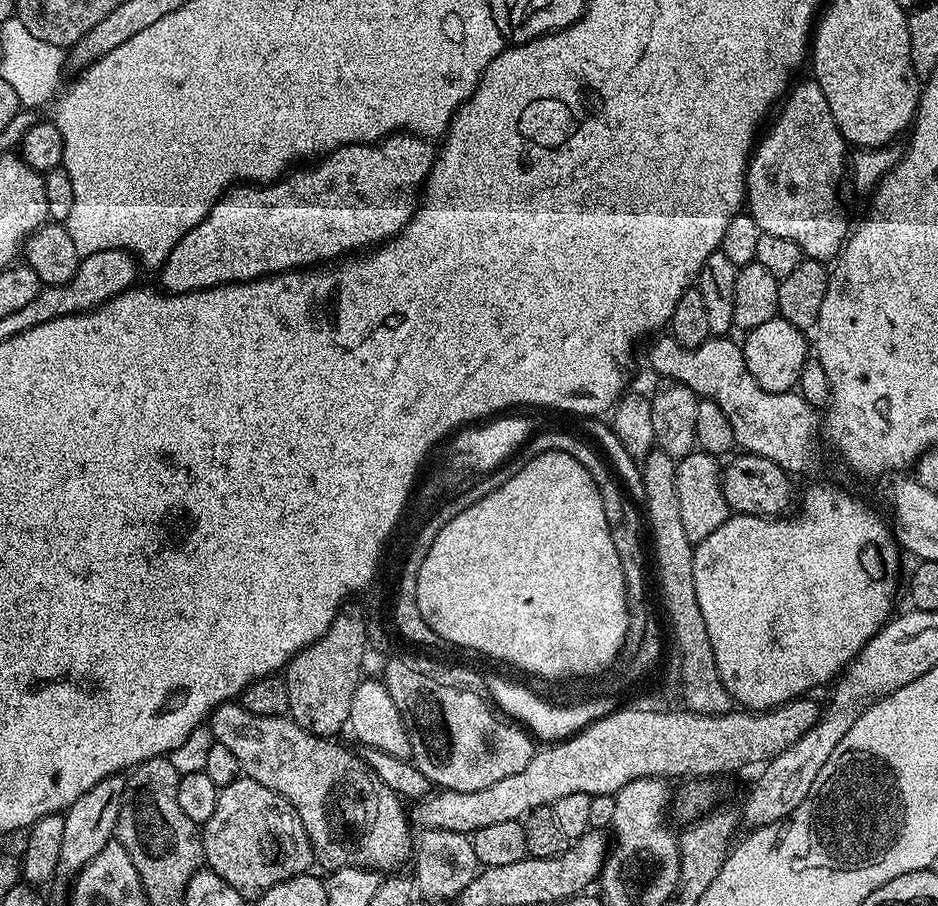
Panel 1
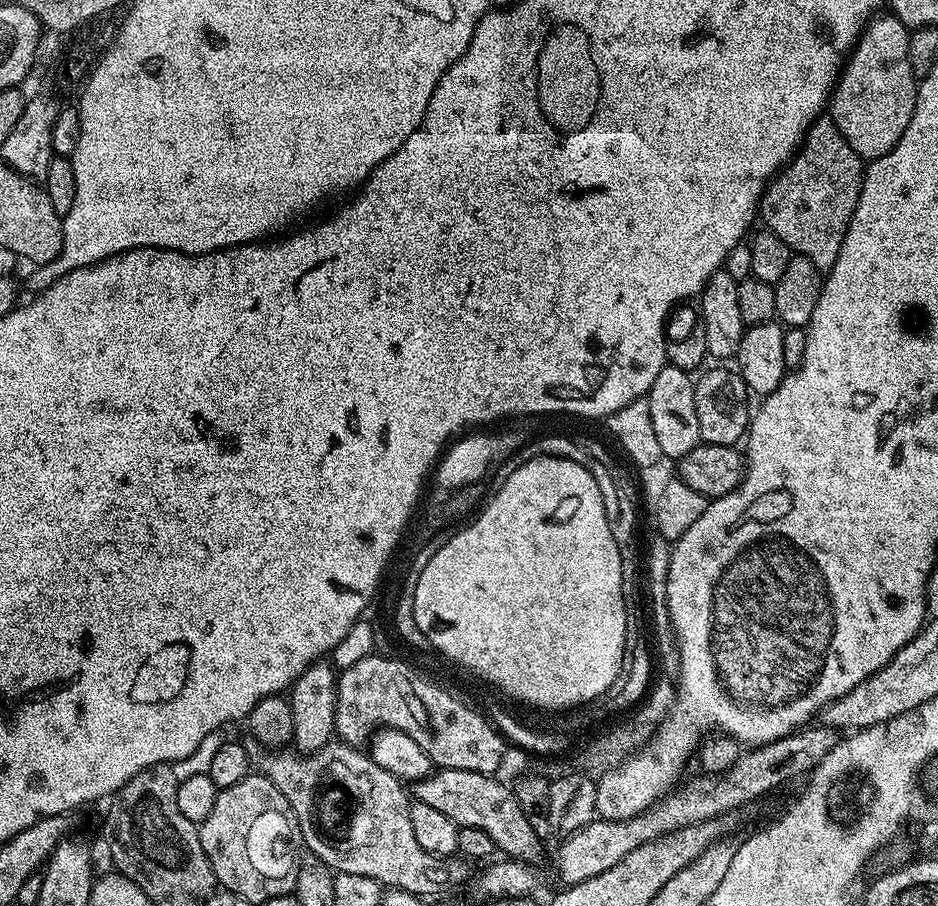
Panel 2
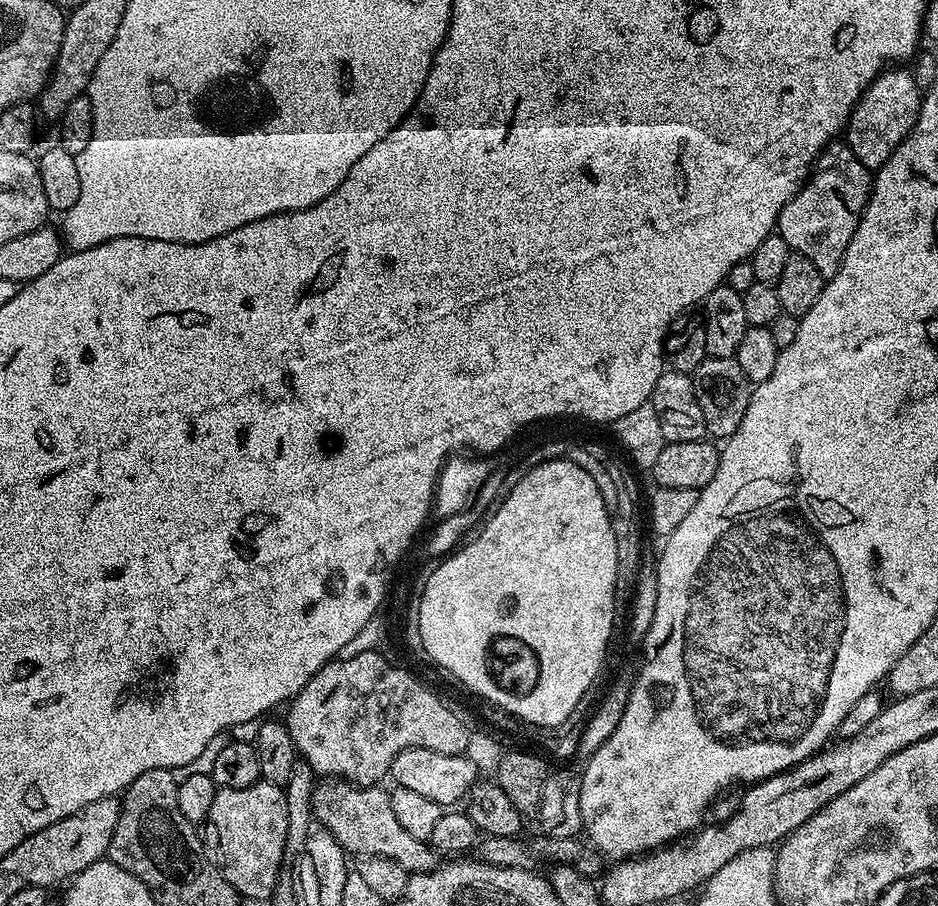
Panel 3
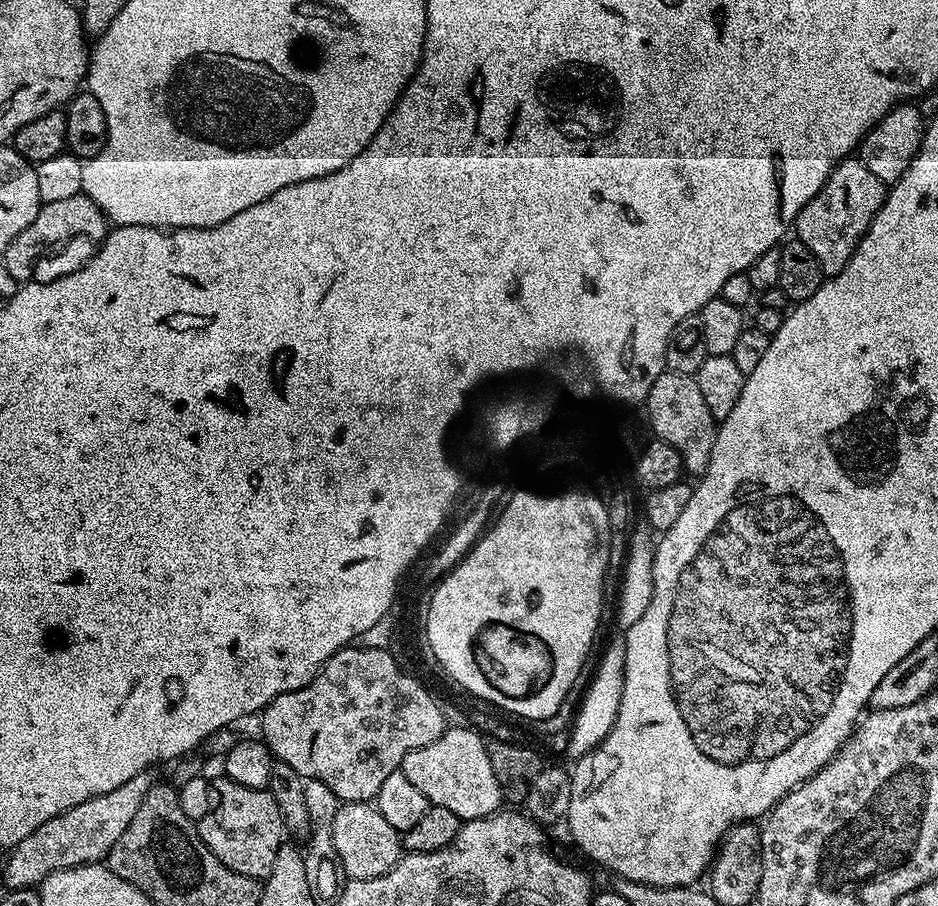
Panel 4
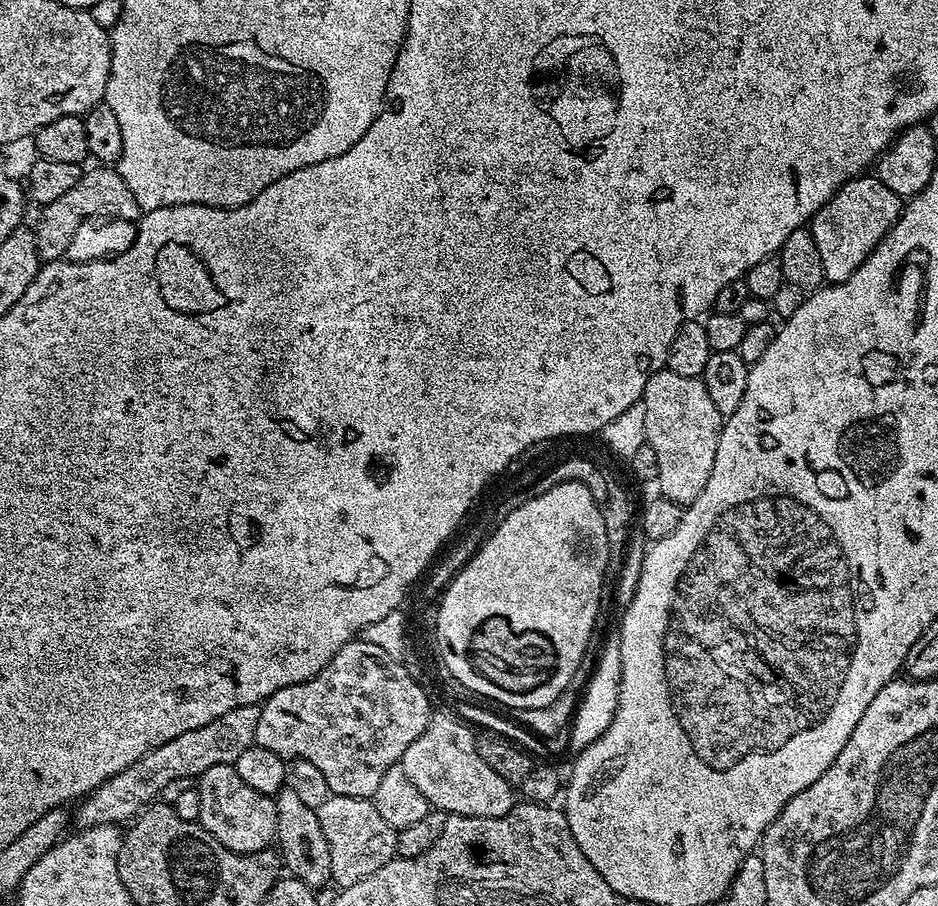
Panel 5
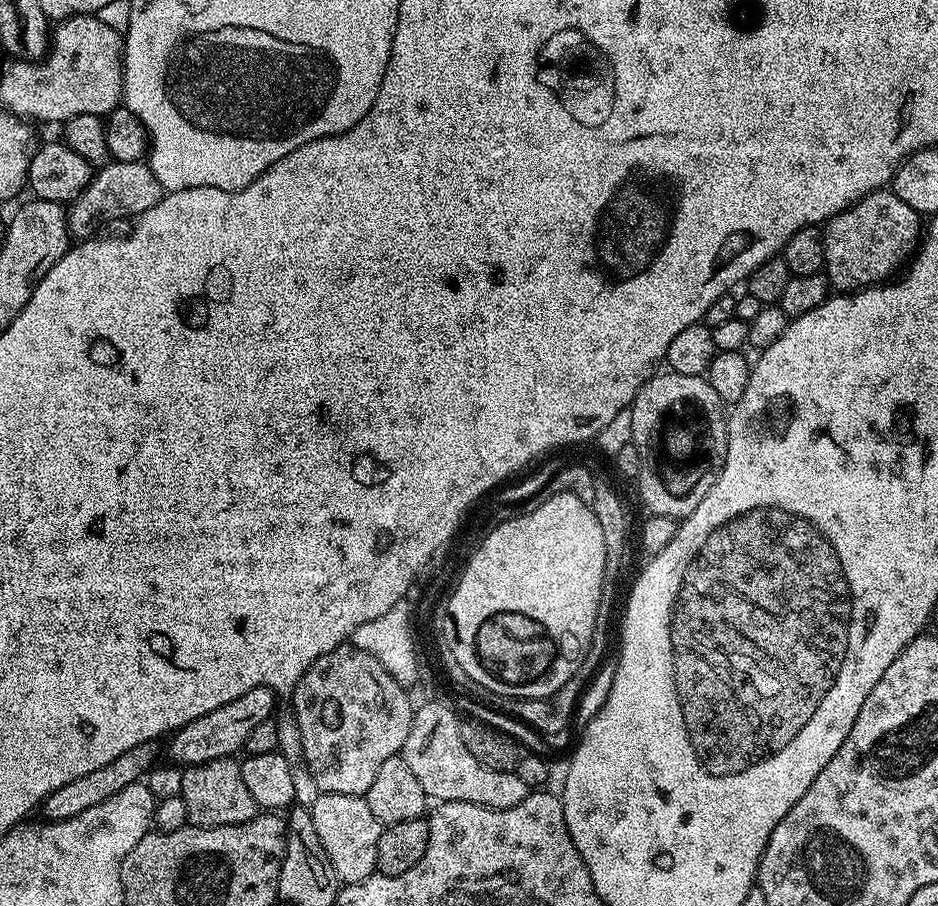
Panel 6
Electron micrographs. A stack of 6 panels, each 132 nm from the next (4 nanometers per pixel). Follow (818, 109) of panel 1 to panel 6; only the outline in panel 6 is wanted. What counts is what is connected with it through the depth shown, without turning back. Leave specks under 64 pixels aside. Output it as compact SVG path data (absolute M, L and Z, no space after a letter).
M881 190L866 194L856 204L851 204L846 210L839 212L823 225L822 231L824 233L823 275L837 293L851 294L862 288L885 283L905 267L906 261L915 253L922 239L922 217L920 213L910 210L910 206L906 206L906 202L898 198L898 194L890 190Z

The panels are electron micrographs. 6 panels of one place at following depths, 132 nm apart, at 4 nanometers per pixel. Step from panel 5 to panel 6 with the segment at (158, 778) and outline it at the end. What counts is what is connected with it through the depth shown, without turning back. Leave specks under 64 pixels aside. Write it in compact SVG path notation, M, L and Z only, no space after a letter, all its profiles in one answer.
M270 688L246 690L242 698L234 698L234 702L226 702L226 706L218 706L218 710L210 710L202 718L190 722L185 728L171 733L172 756L177 765L191 766L214 762L223 756L235 757L239 748L247 745L254 726L262 726L262 722L273 719L277 710L278 697Z

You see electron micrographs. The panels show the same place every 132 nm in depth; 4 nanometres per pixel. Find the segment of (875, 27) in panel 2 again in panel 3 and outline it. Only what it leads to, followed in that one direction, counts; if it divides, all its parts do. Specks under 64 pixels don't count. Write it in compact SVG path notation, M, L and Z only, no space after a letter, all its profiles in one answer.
M892 66L881 72L879 78L860 95L846 125L846 143L850 150L854 150L854 158L869 170L881 168L916 127L921 99L921 85L914 82L907 67Z

